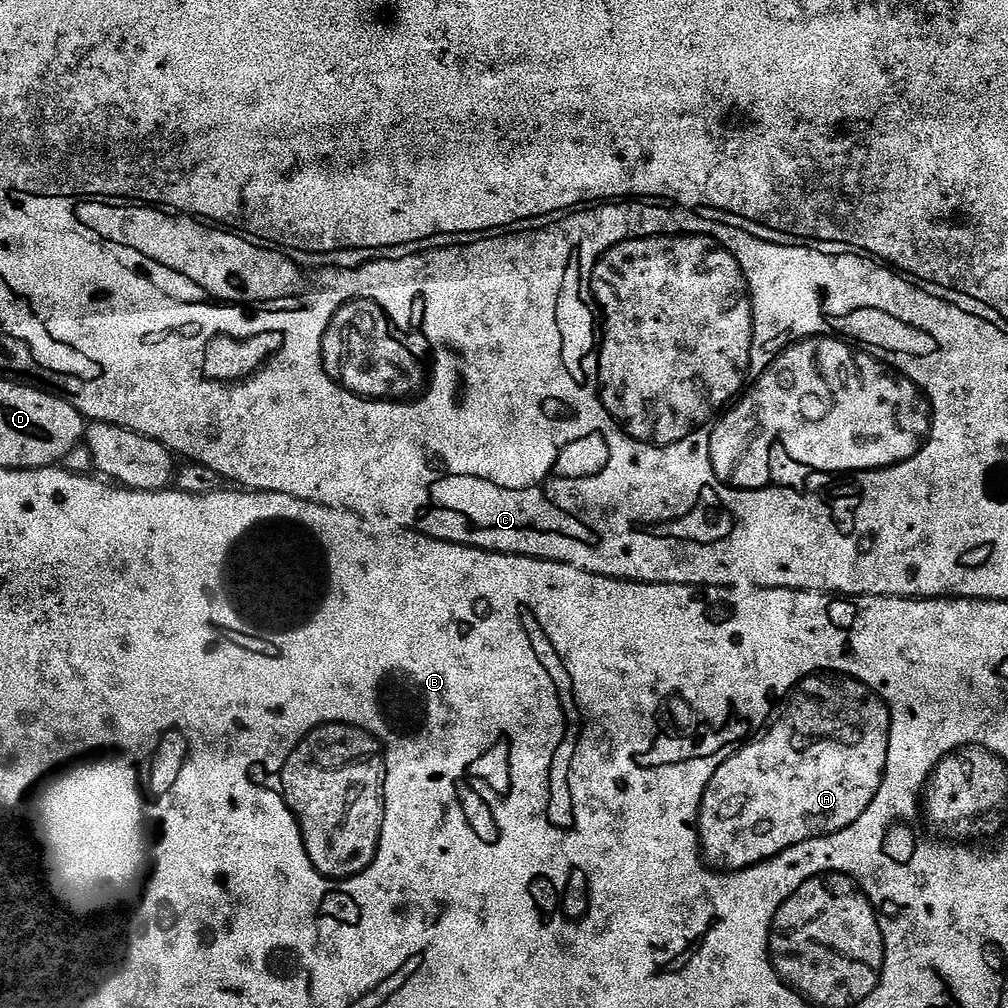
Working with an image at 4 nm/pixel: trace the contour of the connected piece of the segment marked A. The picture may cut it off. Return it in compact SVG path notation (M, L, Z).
M808 668L808 672L800 672L788 688L772 688L764 700L764 712L751 724L748 732L736 740L732 752L712 768L712 776L704 780L704 788L700 788L700 800L696 800L696 813L686 826L692 832L692 840L696 840L696 861L700 868L708 872L708 876L744 876L744 872L756 872L756 868L764 868L764 864L772 864L772 860L780 860L792 852L792 848L804 848L804 844L816 844L816 840L832 840L832 836L844 836L844 832L856 828L864 816L868 816L868 808L876 804L881 790L888 780L888 760L892 760L894 734L896 732L896 716L892 716L892 704L888 700L880 700L876 688L868 684L856 672L848 672L844 668Z

